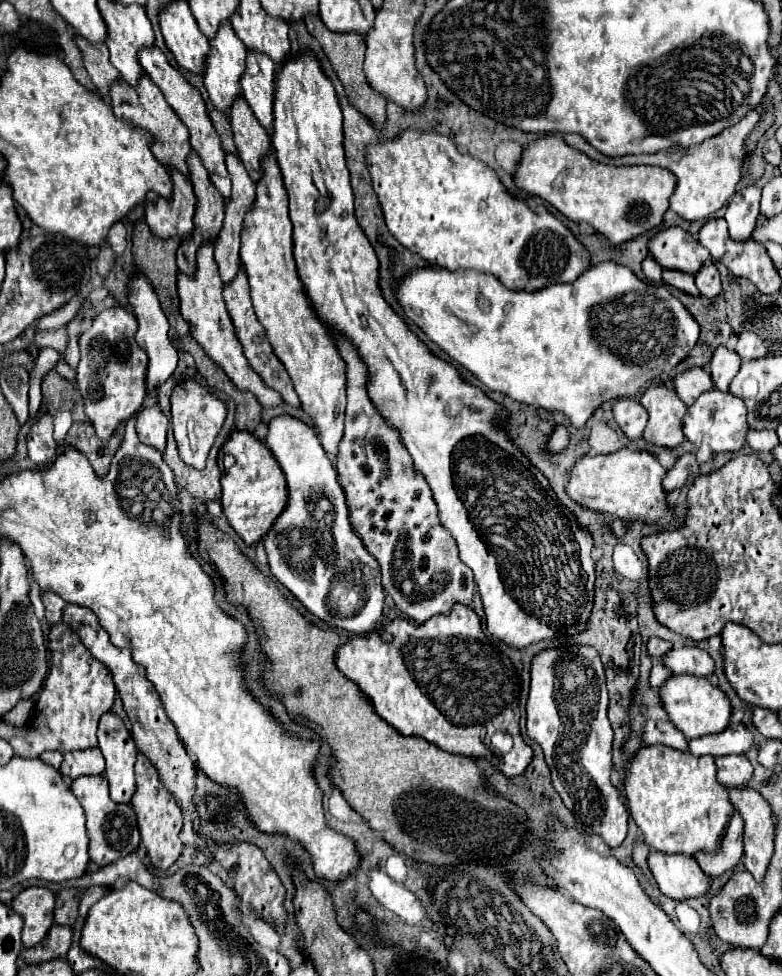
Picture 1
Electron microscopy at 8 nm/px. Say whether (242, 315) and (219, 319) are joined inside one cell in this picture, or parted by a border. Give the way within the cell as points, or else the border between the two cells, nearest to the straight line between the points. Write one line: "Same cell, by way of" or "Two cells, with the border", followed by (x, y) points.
Two cells, with the border (224, 283), (223, 298), (225, 299), (227, 310), (235, 325), (237, 338), (240, 338), (245, 356), (248, 358), (249, 364), (253, 369)

